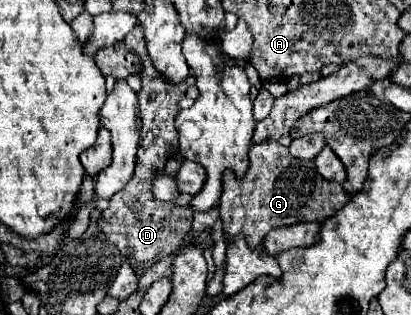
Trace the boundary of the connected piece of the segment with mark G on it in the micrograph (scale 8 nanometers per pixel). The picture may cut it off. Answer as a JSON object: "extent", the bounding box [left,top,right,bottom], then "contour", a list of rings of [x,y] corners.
{"extent":[218,141,350,249],"contour":[[[264,141],[250,147],[250,167],[242,179],[236,179],[232,171],[224,173],[224,191],[218,209],[226,243],[232,243],[236,235],[244,235],[250,249],[258,249],[270,229],[304,221],[322,223],[348,201],[350,195],[342,185],[318,175],[312,161],[294,159],[288,147],[282,147],[278,141]]]}

